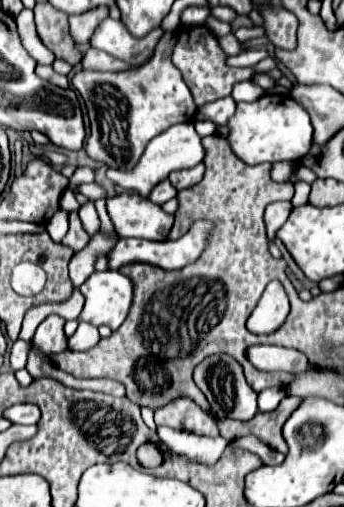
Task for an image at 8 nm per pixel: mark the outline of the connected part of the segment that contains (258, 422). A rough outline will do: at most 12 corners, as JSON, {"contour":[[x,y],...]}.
{"contour":[[284,397],[272,413],[256,413],[248,423],[232,423],[232,441],[254,435],[286,455],[280,427],[298,407]]}

